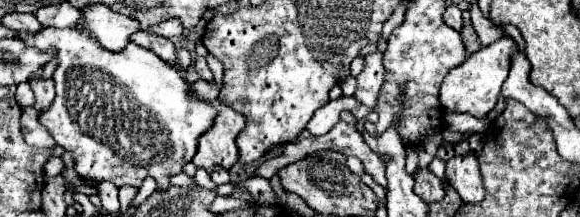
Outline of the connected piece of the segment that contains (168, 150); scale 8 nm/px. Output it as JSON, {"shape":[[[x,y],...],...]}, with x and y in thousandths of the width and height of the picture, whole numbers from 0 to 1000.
{"shape":[[[79,124],[79,134],[72,134],[72,143],[62,152],[62,161],[31,161],[31,171],[34,171],[41,198],[55,198],[55,217],[66,217],[66,226],[90,226],[90,217],[100,226],[97,272],[103,281],[103,309],[93,327],[93,373],[97,373],[97,392],[100,392],[100,447],[93,456],[93,484],[90,484],[83,512],[76,512],[72,530],[66,530],[66,558],[83,594],[83,613],[93,631],[97,668],[103,668],[103,677],[110,677],[114,696],[124,705],[124,724],[128,724],[128,788],[131,788],[138,816],[145,816],[148,834],[155,834],[155,843],[190,834],[190,843],[197,843],[200,862],[221,853],[221,862],[241,871],[245,834],[248,834],[252,816],[262,816],[262,825],[269,825],[269,880],[286,880],[286,871],[293,862],[293,816],[303,806],[303,797],[310,797],[314,770],[317,770],[321,751],[331,742],[331,724],[338,714],[338,687],[341,687],[341,641],[366,585],[366,567],[369,567],[369,548],[372,548],[372,530],[376,530],[376,512],[372,512],[359,465],[324,456],[324,447],[328,447],[328,438],[324,438],[328,392],[321,382],[321,364],[314,355],[314,336],[310,336],[303,309],[283,290],[269,244],[262,244],[262,235],[255,235],[255,226],[245,226],[245,217],[238,217],[238,207],[231,207],[231,198],[221,198],[221,217],[217,217],[214,235],[190,244],[190,235],[183,235],[152,143],[134,143],[134,134],[121,134],[121,124],[117,124],[117,134],[90,134],[90,124]]]}

